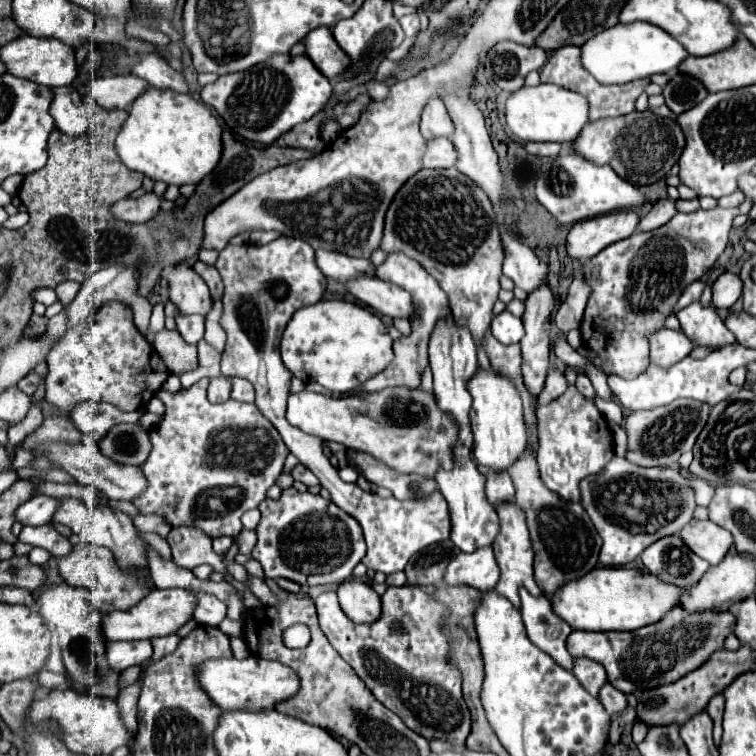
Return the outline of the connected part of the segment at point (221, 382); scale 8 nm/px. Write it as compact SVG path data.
M219 376L219 378L211 378L209 388L207 388L207 398L213 404L221 404L227 402L231 398L231 380L227 376Z

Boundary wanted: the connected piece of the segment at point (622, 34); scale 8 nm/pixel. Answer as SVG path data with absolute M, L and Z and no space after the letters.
M649 22L615 24L581 46L581 66L601 84L627 84L653 74L673 74L685 56L687 50L673 36Z

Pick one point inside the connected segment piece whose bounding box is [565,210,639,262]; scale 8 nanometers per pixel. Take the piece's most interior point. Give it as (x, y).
(586, 239)

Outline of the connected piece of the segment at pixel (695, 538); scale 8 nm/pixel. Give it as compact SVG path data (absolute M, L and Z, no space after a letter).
M691 520L679 536L697 556L713 566L719 564L733 546L733 536L711 520Z

